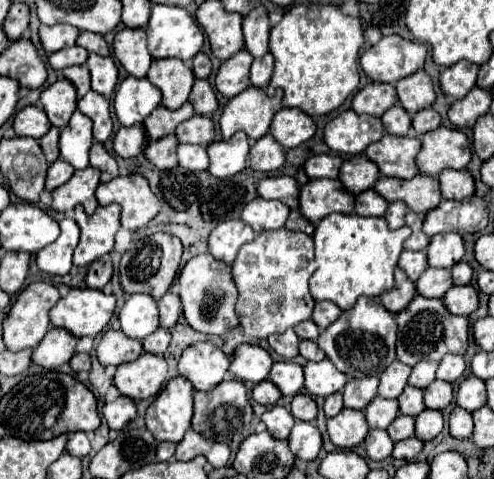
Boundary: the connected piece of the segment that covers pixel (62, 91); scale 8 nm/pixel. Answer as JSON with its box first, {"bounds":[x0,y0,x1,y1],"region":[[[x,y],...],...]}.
{"bounds":[39,76,77,128],"region":[[[59,76],[59,80],[55,84],[51,84],[47,90],[43,90],[39,104],[47,112],[49,122],[55,128],[63,128],[63,126],[67,126],[71,114],[77,108],[75,86],[67,78]]]}

